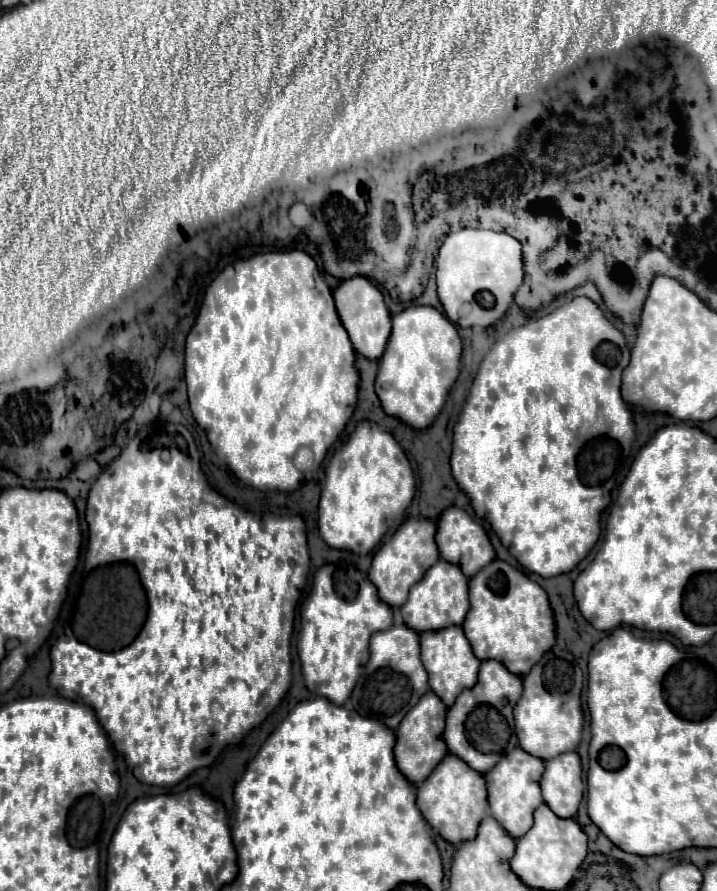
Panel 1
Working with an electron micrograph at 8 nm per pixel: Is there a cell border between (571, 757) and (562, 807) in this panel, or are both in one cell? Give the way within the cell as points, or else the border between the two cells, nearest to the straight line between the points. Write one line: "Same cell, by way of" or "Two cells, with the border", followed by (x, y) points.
Same cell, by way of (569, 811)

